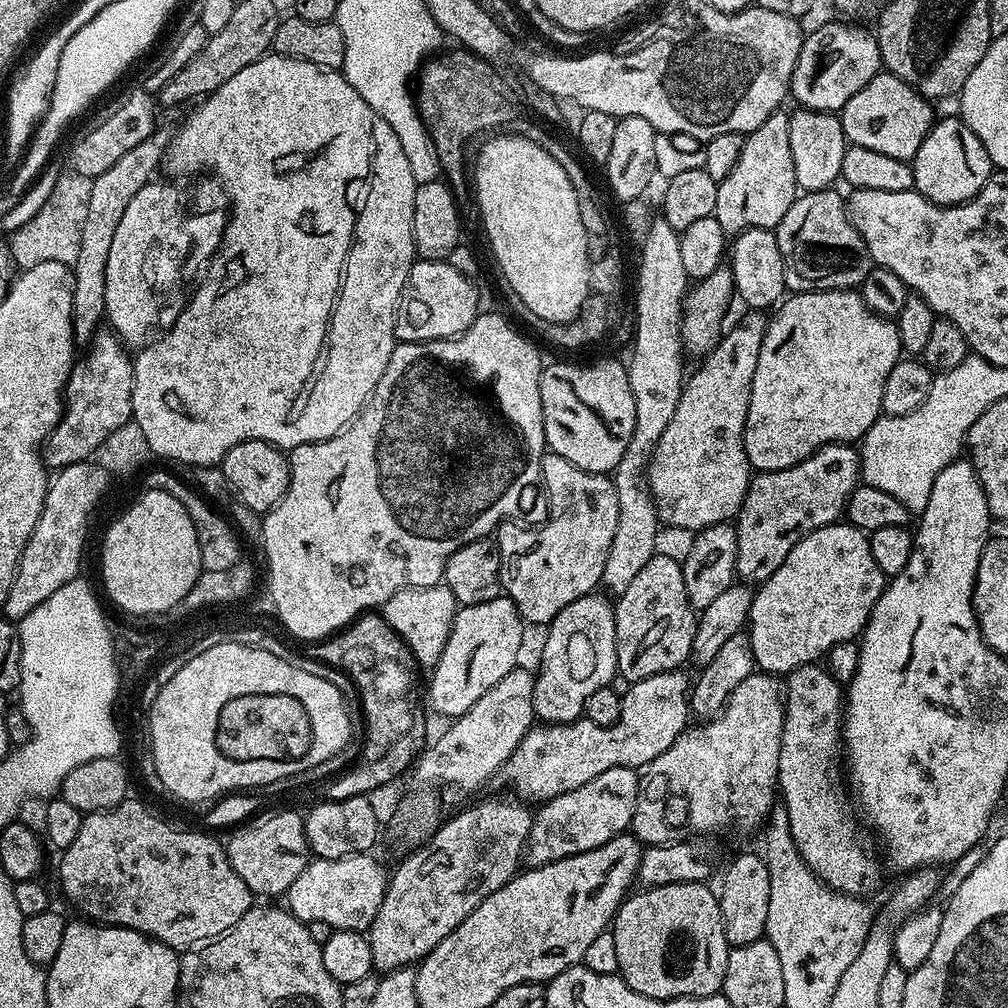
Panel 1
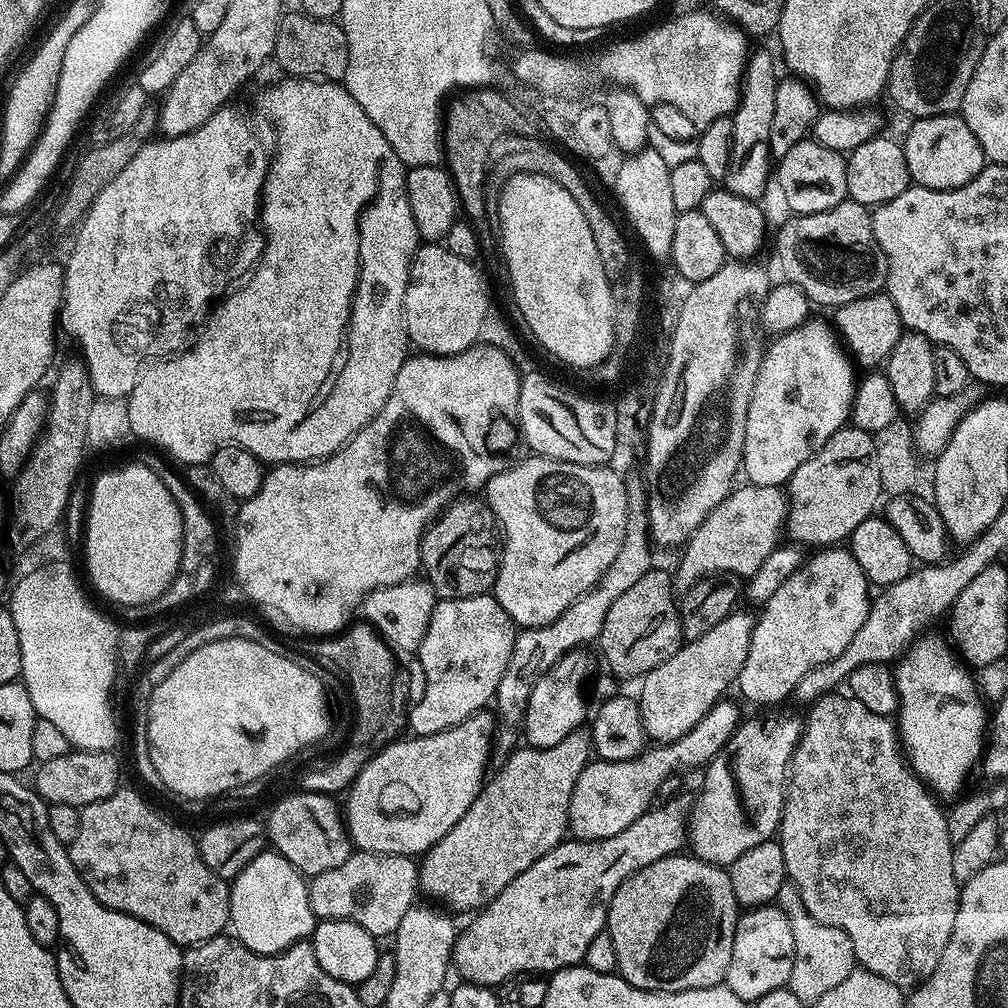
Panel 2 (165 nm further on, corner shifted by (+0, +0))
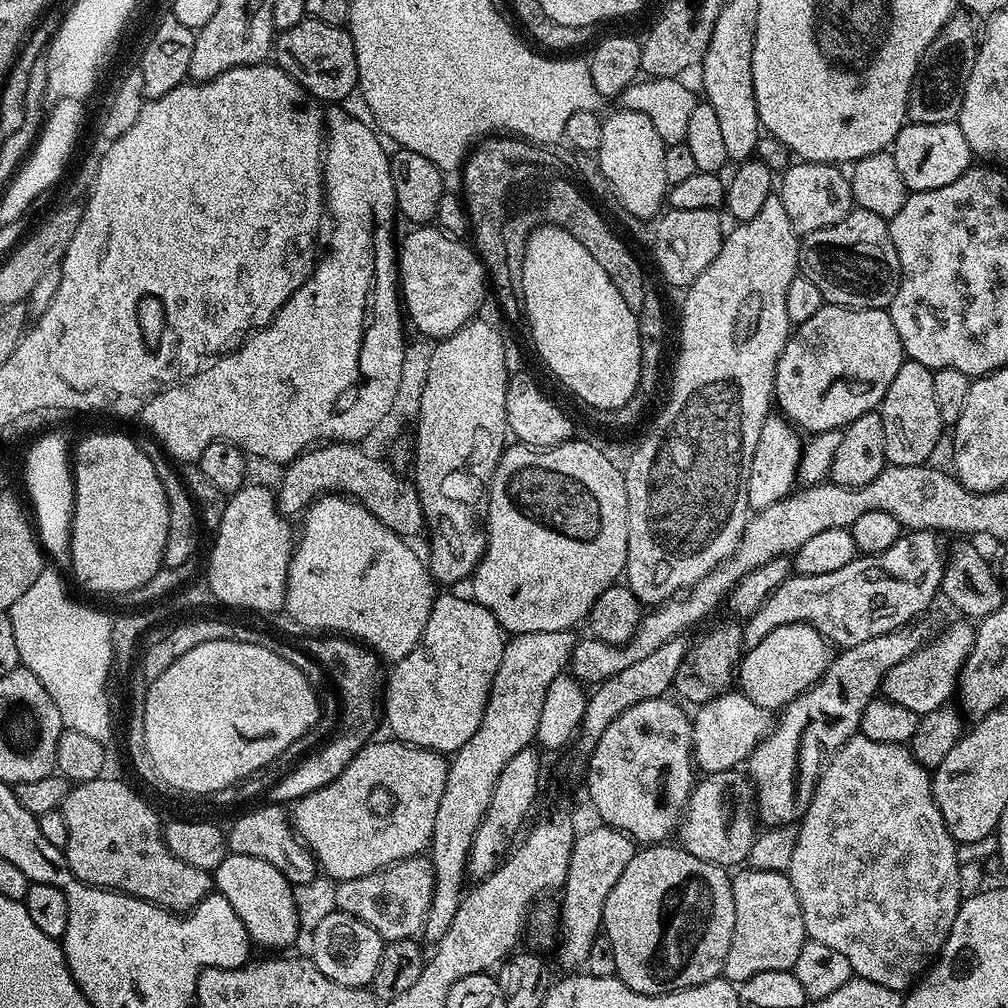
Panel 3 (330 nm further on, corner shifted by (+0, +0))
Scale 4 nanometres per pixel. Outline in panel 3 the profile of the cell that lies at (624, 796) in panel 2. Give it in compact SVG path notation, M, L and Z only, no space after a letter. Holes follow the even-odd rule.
M739 690L723 692L718 698L699 705L695 712L691 717L692 758L695 767L704 774L739 769L774 727L773 713L762 706L754 706Z

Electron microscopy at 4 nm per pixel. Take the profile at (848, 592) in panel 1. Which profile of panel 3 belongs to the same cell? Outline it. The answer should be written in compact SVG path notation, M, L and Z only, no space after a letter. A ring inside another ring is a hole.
M787 624L766 634L758 646L748 648L738 665L738 688L754 706L783 709L823 676L829 666L829 641L812 624Z

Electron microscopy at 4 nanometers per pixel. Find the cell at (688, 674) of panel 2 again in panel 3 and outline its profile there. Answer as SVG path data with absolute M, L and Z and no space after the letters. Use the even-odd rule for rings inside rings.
M908 530L890 546L890 550L882 550L873 556L857 555L855 560L846 562L838 570L830 574L789 574L782 586L775 588L758 610L747 617L742 628L742 636L748 648L758 646L766 634L778 630L778 626L787 624L812 624L833 645L862 646L862 642L870 642L870 638L878 638L887 632L894 632L913 623L912 620L941 591L940 583L945 574L946 552L940 549L941 537L931 530Z

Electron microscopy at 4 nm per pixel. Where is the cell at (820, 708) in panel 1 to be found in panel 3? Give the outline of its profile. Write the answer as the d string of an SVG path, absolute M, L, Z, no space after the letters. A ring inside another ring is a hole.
M859 734L851 736L842 747L831 753L830 759L820 769L816 791L810 798L810 806L803 818L798 821L794 859L791 860L786 873L798 894L798 902L802 906L807 939L838 950L839 954L850 962L853 973L861 980L878 982L878 986L886 986L899 993L911 989L944 949L944 943L960 909L959 870L962 860L961 857L956 857L956 851L958 851L958 845L948 833L948 827L942 818L942 810L938 810L938 802L932 793L932 778L929 769L924 768L915 760L911 749L902 744L874 742L874 738L866 738Z

